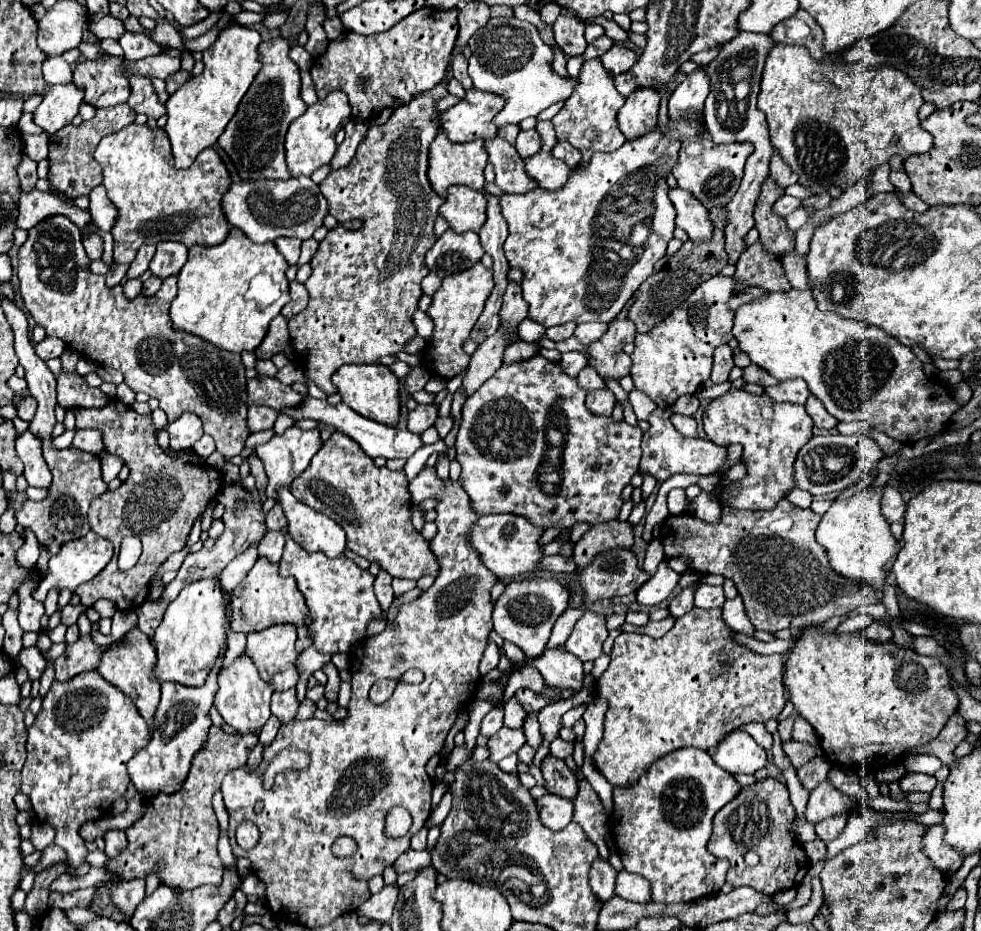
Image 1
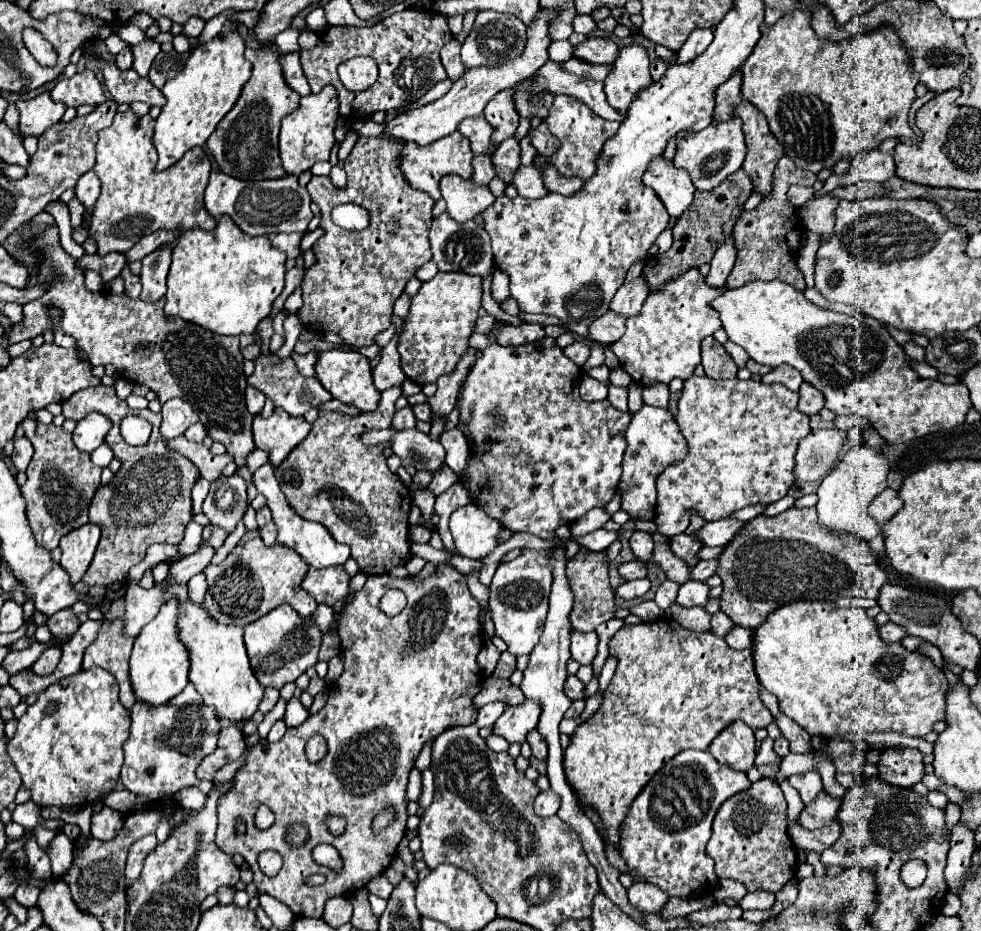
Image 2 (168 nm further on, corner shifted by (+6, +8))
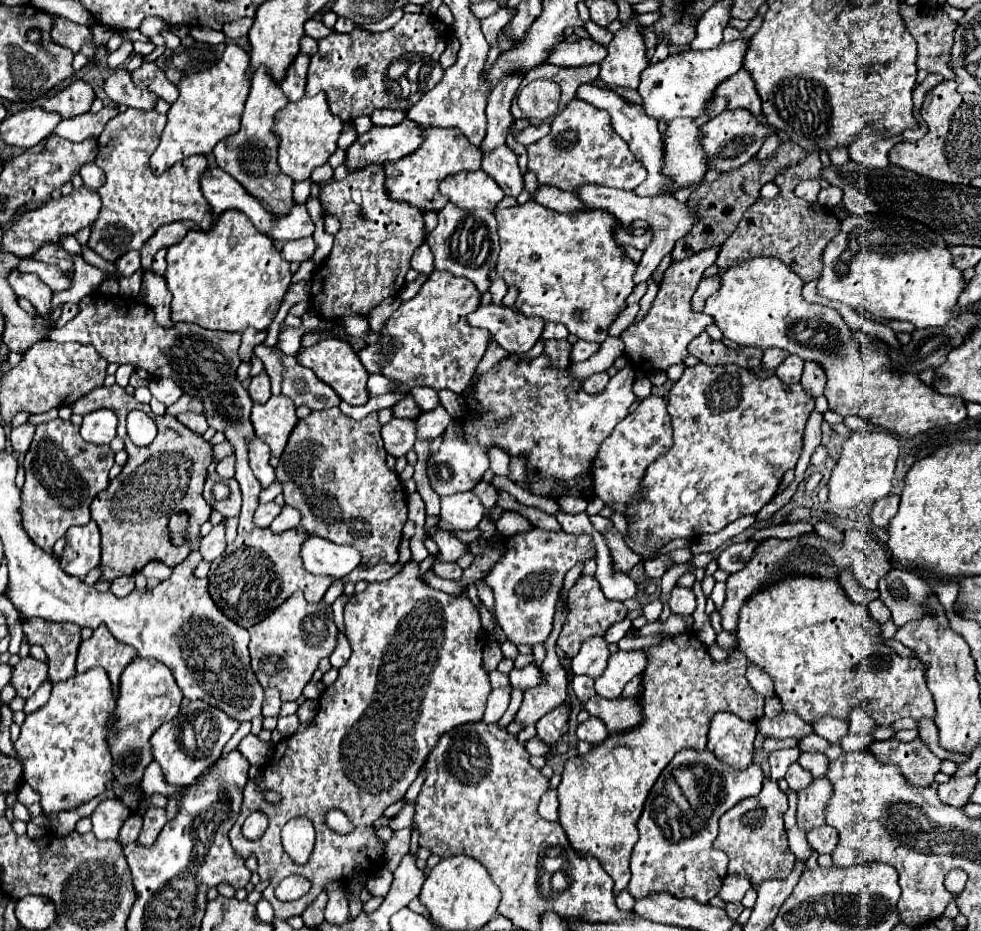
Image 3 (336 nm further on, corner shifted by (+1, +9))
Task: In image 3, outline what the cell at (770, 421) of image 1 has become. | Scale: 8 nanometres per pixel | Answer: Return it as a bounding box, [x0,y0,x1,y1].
[623,363,815,561]

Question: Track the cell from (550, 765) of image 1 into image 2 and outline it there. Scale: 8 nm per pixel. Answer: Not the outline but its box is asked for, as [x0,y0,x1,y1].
[528,728,548,760]

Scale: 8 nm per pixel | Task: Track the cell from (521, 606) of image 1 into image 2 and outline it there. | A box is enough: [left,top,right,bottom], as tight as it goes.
[490,550,552,656]

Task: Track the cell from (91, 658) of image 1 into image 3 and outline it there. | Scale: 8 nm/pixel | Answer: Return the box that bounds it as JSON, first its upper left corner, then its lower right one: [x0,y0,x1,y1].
[11,657,47,699]

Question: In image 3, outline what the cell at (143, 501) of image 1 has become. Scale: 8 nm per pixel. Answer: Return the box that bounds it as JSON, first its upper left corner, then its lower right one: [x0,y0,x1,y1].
[71,385,213,581]

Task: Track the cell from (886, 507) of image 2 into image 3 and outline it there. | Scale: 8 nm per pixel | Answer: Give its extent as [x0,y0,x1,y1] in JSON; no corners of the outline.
[869,495,899,527]

